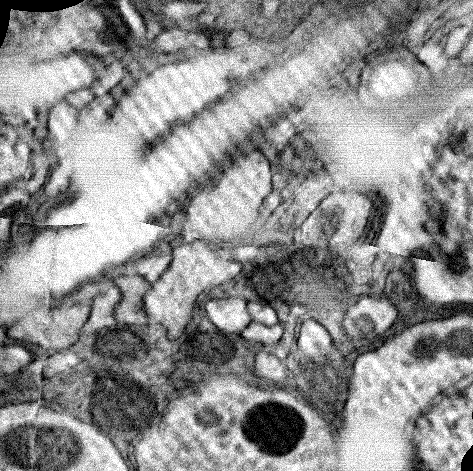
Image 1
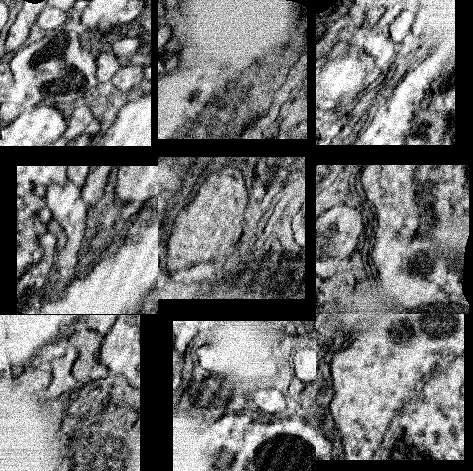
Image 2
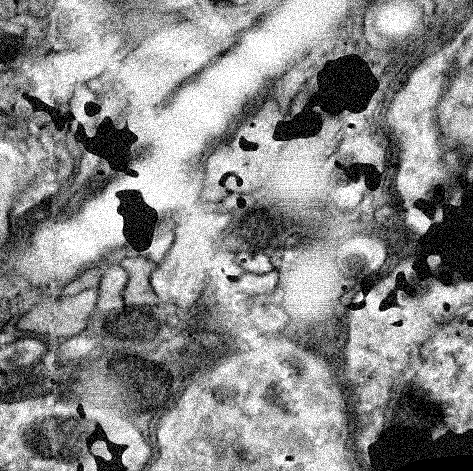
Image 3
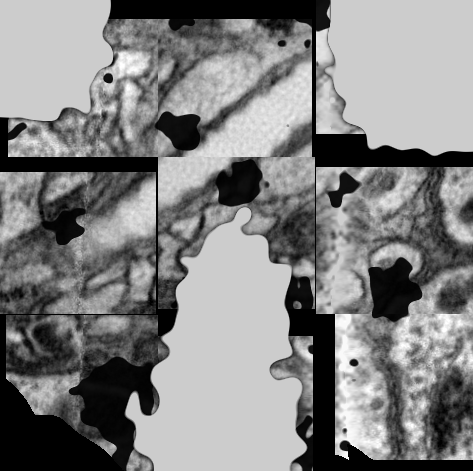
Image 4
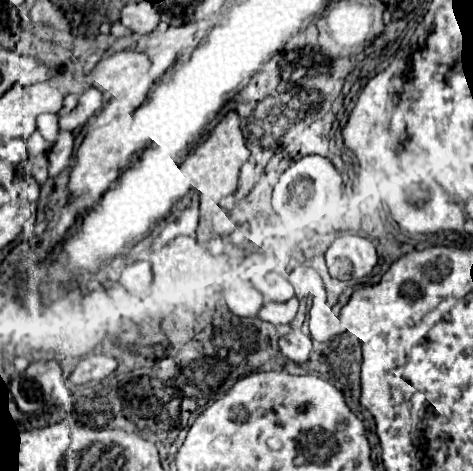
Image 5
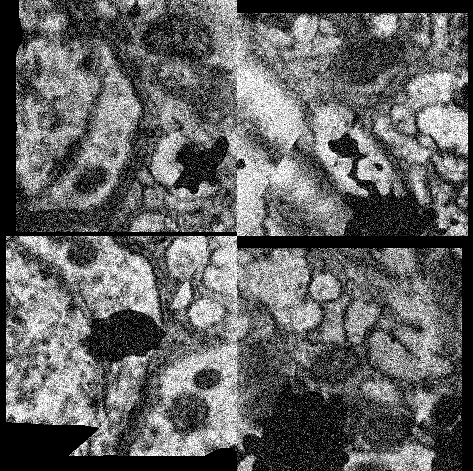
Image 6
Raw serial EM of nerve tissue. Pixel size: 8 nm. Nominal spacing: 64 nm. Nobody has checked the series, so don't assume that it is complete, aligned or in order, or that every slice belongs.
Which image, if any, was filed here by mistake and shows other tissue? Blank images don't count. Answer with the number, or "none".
none

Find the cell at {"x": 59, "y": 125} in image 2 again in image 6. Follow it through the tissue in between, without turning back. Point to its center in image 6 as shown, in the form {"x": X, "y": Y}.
{"x": 455, "y": 130}

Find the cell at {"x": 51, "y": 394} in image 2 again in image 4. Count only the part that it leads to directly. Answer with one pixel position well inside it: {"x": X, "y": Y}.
{"x": 142, "y": 274}

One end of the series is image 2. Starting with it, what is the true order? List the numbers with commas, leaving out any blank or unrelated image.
2, 1, 3, 4, 5, 6

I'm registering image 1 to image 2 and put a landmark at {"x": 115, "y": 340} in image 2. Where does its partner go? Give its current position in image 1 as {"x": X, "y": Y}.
{"x": 158, "y": 289}

